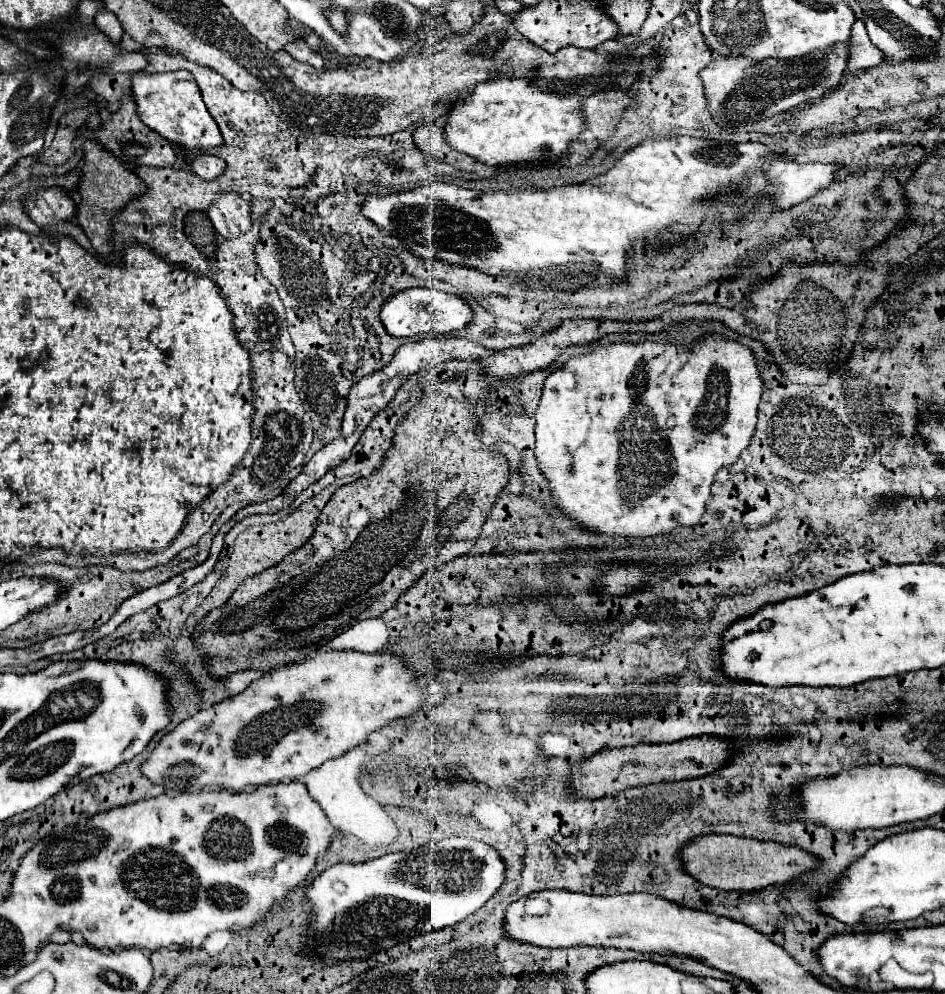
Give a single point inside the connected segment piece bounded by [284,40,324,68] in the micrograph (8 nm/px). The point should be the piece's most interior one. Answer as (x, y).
(299, 49)

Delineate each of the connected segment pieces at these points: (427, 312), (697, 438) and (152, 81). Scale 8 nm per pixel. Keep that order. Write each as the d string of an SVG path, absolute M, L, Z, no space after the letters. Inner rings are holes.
M410 288L392 294L380 308L380 320L390 336L418 336L428 332L438 334L450 334L464 330L466 324L472 322L472 310L470 306L454 294L446 294L434 288Z
M706 334L692 344L682 344L674 340L602 344L600 348L588 354L570 358L544 380L542 398L536 408L536 460L550 482L550 490L558 508L588 530L598 530L608 536L618 534L628 538L646 538L668 534L676 526L696 526L700 522L700 516L704 514L704 504L710 496L710 486L714 482L716 472L722 466L734 464L740 452L750 444L750 438L756 428L756 412L762 392L764 382L756 366L754 352L736 340L724 338L722 334Z
M174 70L174 72L158 72L158 74L132 74L132 96L136 102L136 112L140 120L156 130L166 140L180 144L188 150L206 150L212 146L222 144L222 134L204 106L200 96L200 88L194 76L188 70Z

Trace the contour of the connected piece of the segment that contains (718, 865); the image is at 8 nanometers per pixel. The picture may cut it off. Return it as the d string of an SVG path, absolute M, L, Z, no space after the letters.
M704 834L692 838L680 848L680 860L684 872L716 890L740 890L752 892L772 884L788 884L802 872L812 870L818 862L800 848L786 848L784 844L770 844L754 838L738 838L730 834Z

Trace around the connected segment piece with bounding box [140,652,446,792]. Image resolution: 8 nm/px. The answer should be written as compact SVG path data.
M322 652L312 660L276 668L254 680L244 692L222 700L210 708L202 708L194 716L182 720L168 732L150 758L142 762L140 772L166 792L192 792L200 788L226 788L242 792L246 786L264 786L292 782L298 776L318 768L322 760L342 756L342 752L362 744L370 732L376 732L396 718L414 714L424 702L442 702L446 698L440 682L420 688L410 668L402 666L390 654L364 652Z

